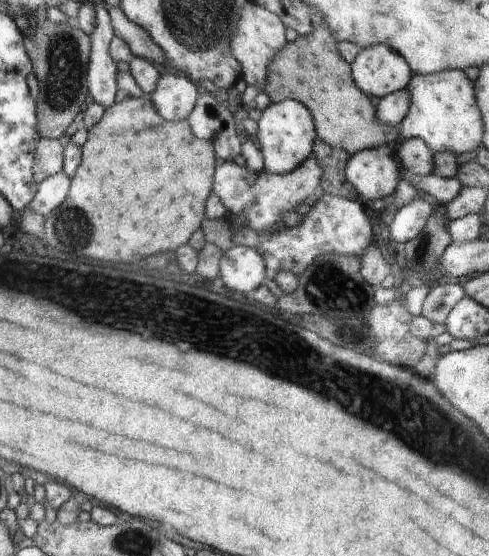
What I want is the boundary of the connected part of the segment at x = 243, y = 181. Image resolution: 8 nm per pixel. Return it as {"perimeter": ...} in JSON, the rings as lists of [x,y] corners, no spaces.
{"perimeter":[[[310,155],[300,166],[286,174],[274,174],[266,170],[252,172],[247,166],[237,165],[234,161],[223,161],[215,168],[213,191],[227,208],[230,217],[244,212],[244,226],[260,234],[281,229],[284,226],[282,214],[294,210],[310,196],[321,184],[321,176],[322,169],[314,155]]]}

